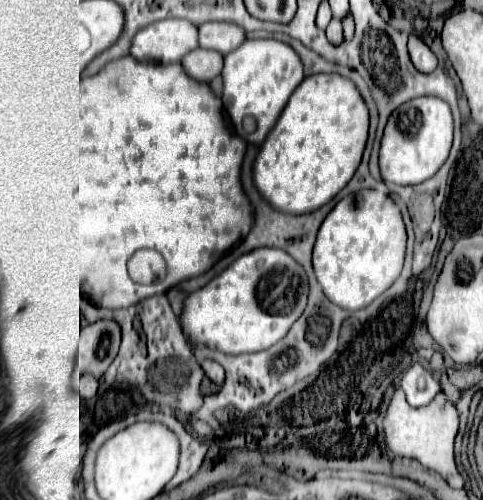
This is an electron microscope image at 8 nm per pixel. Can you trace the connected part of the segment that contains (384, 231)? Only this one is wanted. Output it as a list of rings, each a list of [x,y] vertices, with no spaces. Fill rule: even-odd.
[[[378,190],[342,198],[320,226],[314,272],[324,294],[344,310],[360,310],[384,294],[400,276],[406,256],[406,228],[400,208]]]

